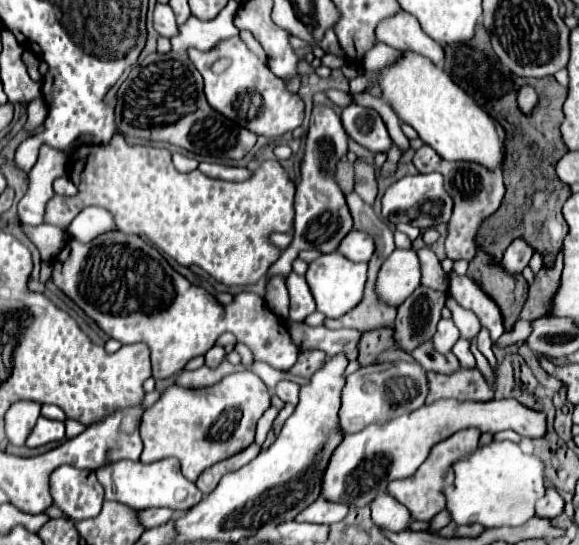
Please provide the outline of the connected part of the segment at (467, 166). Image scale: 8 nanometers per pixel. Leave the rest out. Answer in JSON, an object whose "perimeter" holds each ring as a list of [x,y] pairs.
{"perimeter":[[[422,145],[412,159],[414,167],[420,173],[430,173],[436,171],[444,177],[444,187],[450,193],[450,197],[454,199],[454,209],[452,209],[452,217],[448,221],[448,235],[446,235],[446,255],[450,259],[466,259],[470,261],[476,253],[476,233],[482,225],[482,221],[486,217],[490,217],[492,213],[496,213],[496,209],[500,207],[506,187],[502,181],[502,169],[498,169],[496,173],[486,169],[480,163],[472,163],[472,161],[446,161],[442,159],[432,147]]]}

